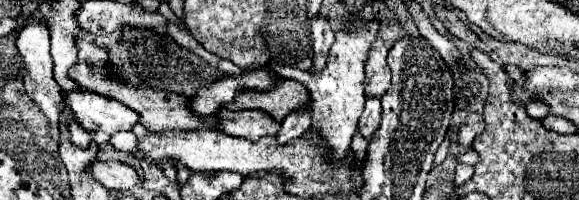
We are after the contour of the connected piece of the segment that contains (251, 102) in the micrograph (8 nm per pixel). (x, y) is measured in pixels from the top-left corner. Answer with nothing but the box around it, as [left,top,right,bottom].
[224,79,310,121]

